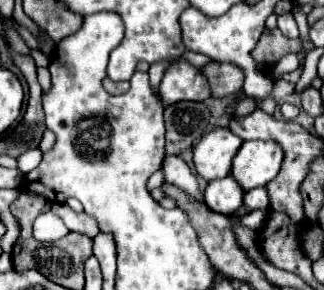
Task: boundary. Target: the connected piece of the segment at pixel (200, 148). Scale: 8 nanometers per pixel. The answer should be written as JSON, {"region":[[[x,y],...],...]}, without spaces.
{"region":[[[216,128],[202,136],[194,146],[194,166],[204,180],[216,180],[230,174],[232,158],[242,146],[242,140],[228,128]]]}

